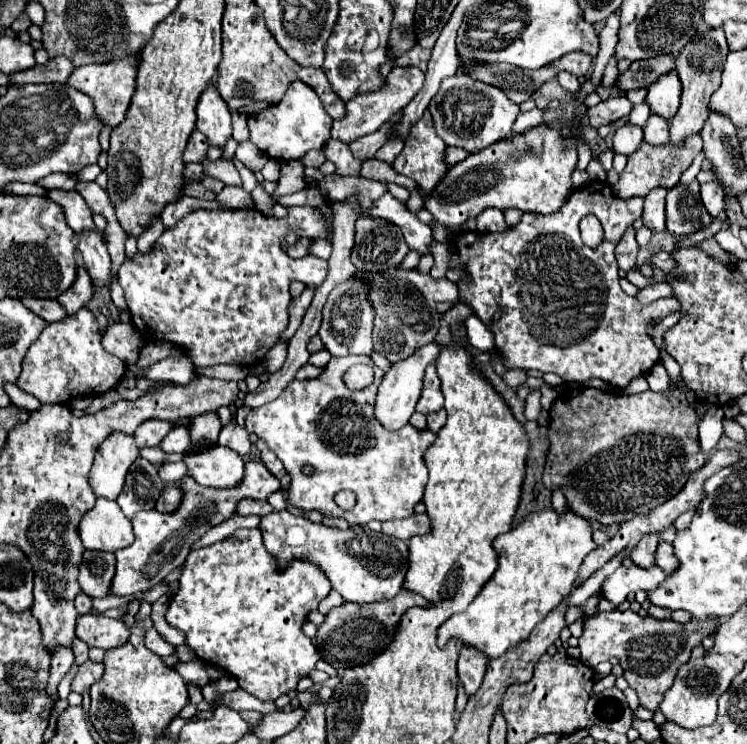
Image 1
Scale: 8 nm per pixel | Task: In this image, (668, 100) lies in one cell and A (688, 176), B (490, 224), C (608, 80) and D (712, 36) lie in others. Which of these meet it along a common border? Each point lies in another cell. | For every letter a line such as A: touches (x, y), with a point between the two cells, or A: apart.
A: apart
B: apart
C: apart
D: touches (680, 95)

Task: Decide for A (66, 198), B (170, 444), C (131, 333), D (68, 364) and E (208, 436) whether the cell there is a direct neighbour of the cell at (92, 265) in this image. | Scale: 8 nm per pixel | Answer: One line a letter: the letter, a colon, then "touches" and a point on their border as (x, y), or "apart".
A: touches (85, 231)
B: apart
C: apart
D: apart
E: apart

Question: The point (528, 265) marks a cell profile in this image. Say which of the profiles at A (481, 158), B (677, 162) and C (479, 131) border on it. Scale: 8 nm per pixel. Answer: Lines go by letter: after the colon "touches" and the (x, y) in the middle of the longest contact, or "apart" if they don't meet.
A: touches (552, 212)
B: touches (623, 197)
C: apart

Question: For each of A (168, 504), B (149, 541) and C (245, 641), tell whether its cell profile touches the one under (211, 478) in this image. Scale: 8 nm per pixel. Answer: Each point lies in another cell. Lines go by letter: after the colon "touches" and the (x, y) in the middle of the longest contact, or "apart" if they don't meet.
A: apart
B: touches (219, 487)
C: apart

